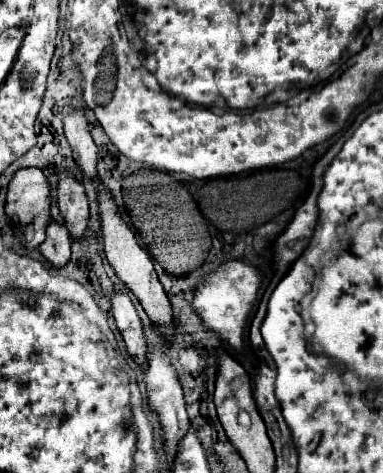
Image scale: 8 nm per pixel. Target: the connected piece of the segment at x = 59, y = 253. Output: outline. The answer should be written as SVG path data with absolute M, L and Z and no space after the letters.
M51 223L47 227L47 239L41 243L39 251L53 267L65 267L71 257L71 237L65 225Z

